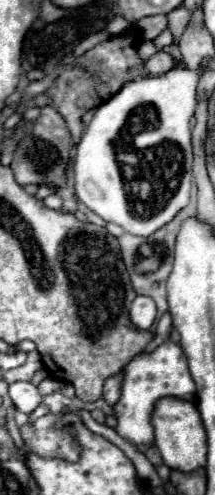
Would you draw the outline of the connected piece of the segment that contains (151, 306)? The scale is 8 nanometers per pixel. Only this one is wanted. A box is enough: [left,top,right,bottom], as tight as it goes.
[131,295,157,329]

